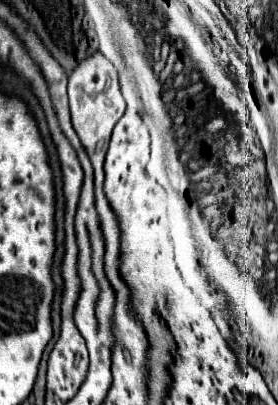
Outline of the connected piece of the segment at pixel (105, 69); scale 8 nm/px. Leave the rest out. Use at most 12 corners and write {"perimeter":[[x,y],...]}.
{"perimeter":[[99,52],[69,76],[73,128],[93,164],[107,242],[103,160],[125,112],[115,66]]}

